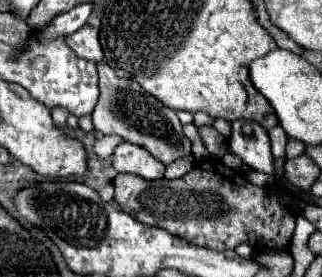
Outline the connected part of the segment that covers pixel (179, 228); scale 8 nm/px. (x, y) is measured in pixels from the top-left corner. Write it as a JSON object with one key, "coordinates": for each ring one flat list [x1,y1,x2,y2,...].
{"coordinates":[[218,159,200,161,198,167,174,181,148,181,138,175,116,175,112,185,114,201,138,221,166,229,176,237,214,251,234,249,238,243,286,249,294,233,296,215,290,207,282,207,276,195,266,195,264,187,250,185,242,171,228,169]]}

